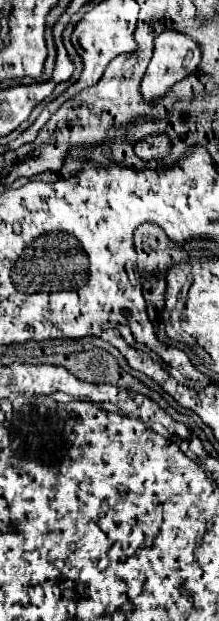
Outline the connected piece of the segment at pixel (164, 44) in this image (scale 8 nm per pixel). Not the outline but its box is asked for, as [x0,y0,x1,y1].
[141,30,201,102]

